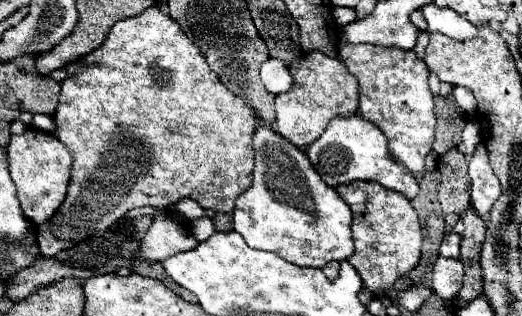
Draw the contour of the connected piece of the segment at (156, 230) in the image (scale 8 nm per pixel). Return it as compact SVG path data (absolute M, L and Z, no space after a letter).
M155 216L151 228L139 242L139 260L161 262L165 260L165 256L173 256L175 252L193 250L197 246L197 240L193 240L189 228L189 224L169 224L169 220L161 220L161 216Z

